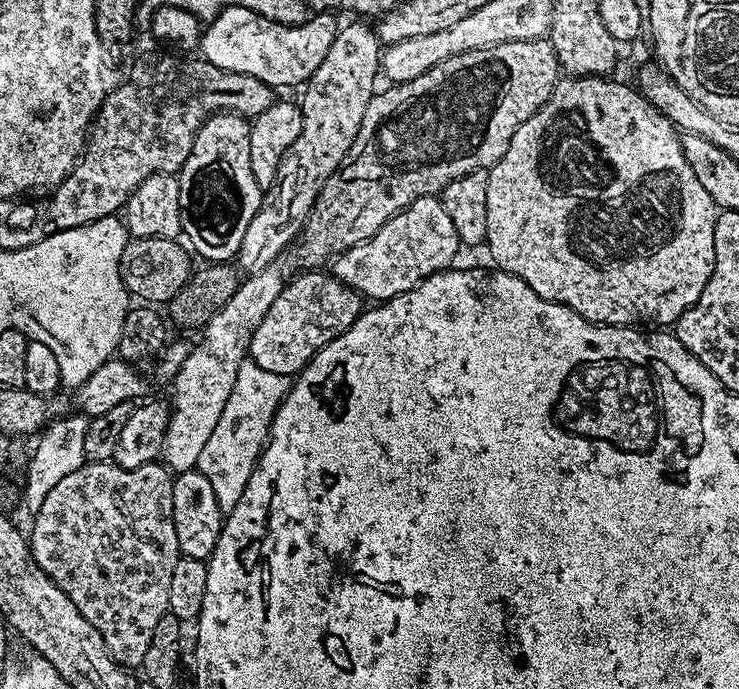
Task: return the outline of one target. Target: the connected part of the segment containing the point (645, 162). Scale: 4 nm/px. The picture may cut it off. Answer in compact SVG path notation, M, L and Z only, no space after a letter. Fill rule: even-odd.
M582 76L564 78L557 83L550 98L510 138L506 154L495 168L488 172L486 186L486 249L501 272L517 276L534 294L565 304L592 324L632 326L635 320L649 320L652 326L672 326L686 309L702 294L710 274L714 270L714 226L718 209L706 194L702 182L694 178L690 162L682 154L680 136L671 122L651 104L635 87L619 84L615 78Z

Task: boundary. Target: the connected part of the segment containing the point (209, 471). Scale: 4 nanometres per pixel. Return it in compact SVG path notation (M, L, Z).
M245 358L242 366L238 366L234 390L230 390L230 398L226 398L226 410L222 410L222 418L218 418L218 426L214 426L214 434L210 434L206 446L202 446L202 454L196 463L199 472L206 474L210 481L221 513L230 513L238 506L238 498L242 498L242 490L246 490L246 482L250 482L250 474L256 469L260 453L268 443L272 420L288 395L289 387L289 377L270 374L270 370L262 370L262 366L250 358Z

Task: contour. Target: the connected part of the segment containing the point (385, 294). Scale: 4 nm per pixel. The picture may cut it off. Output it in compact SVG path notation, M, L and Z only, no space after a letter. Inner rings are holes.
M419 196L368 240L339 253L331 261L331 275L372 302L383 302L418 286L427 276L443 272L453 263L462 245L450 214L435 196ZM336 260L336 261L335 261ZM452 260L452 261L451 261Z

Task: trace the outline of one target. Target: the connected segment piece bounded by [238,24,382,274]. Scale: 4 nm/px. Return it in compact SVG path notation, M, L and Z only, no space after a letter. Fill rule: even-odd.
M348 24L339 29L330 46L326 50L326 58L322 58L322 66L314 70L314 74L306 82L303 89L304 100L299 101L302 118L302 134L286 150L286 154L280 160L276 171L276 181L272 187L263 193L262 203L258 214L250 218L250 226L246 226L246 238L242 238L242 246L238 253L238 264L245 273L251 274L260 272L270 262L281 259L285 254L284 247L292 239L299 237L302 232L302 225L316 205L318 194L325 182L340 169L340 165L348 158L350 146L358 138L358 130L362 126L362 118L366 114L366 106L372 101L377 91L376 75L379 77L382 72L382 41L371 27L364 24Z

